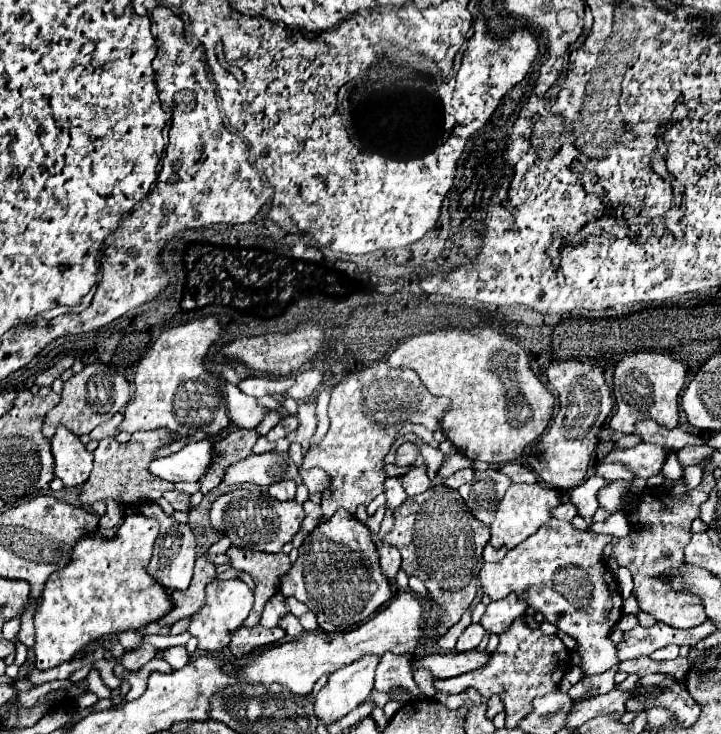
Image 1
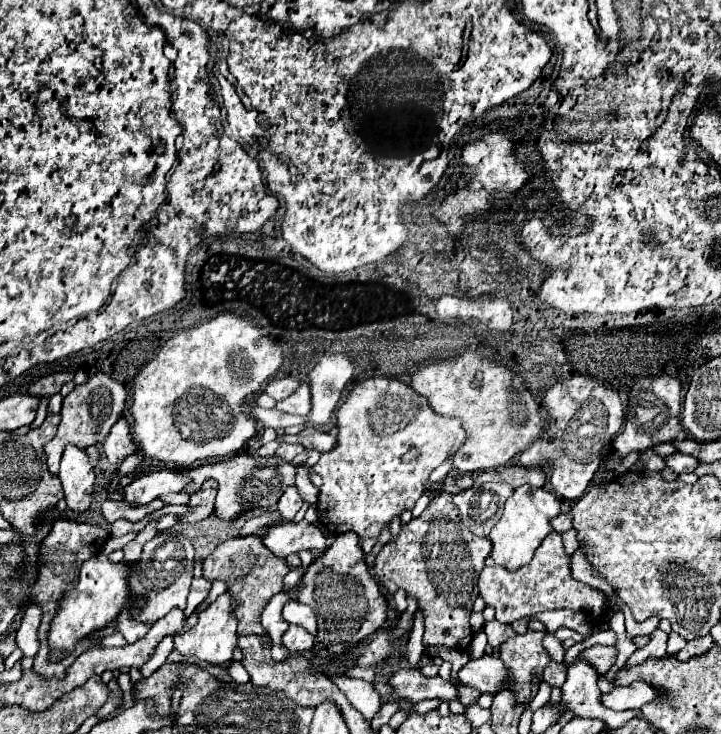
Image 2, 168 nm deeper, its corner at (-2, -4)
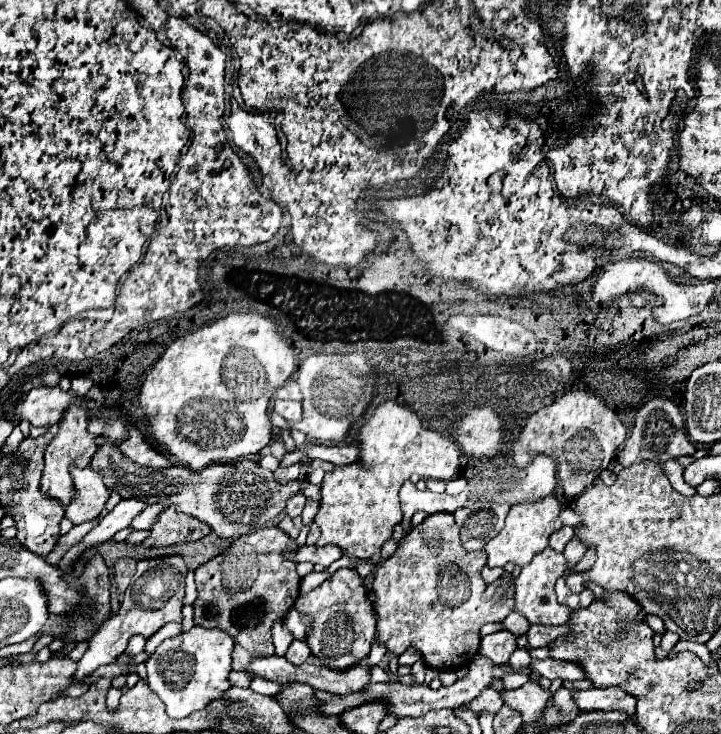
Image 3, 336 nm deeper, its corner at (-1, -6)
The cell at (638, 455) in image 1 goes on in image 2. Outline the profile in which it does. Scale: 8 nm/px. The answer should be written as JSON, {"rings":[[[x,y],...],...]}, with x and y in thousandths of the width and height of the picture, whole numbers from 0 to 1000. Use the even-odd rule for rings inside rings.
{"rings":[[[936,614],[933,620],[920,623],[920,628],[933,644],[958,644],[967,636],[967,631],[969,631],[958,620],[950,620],[950,617],[942,617],[942,614]]]}

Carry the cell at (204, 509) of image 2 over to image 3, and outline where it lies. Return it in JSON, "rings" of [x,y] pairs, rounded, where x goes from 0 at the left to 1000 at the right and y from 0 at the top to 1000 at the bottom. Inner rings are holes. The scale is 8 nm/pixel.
{"rings":[[[241,693],[225,696],[219,710],[208,721],[208,729],[197,737],[197,745],[225,745],[255,737],[275,737],[291,726],[291,718],[280,715],[275,707],[252,707],[255,702],[247,704],[250,707],[241,707]]]}

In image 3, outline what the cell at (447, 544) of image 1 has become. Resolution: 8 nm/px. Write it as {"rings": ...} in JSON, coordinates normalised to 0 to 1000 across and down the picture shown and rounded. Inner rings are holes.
{"rings":[[[594,702],[521,778],[516,824],[524,838],[524,876],[535,879],[538,890],[546,892],[558,892],[566,881],[574,881],[591,906],[607,914],[649,906],[666,881],[666,854],[677,846],[699,843],[713,830],[713,809],[702,811],[707,792],[699,792],[680,819],[669,816],[674,805],[666,783],[671,770],[671,751],[649,753],[641,745],[627,702]]]}

